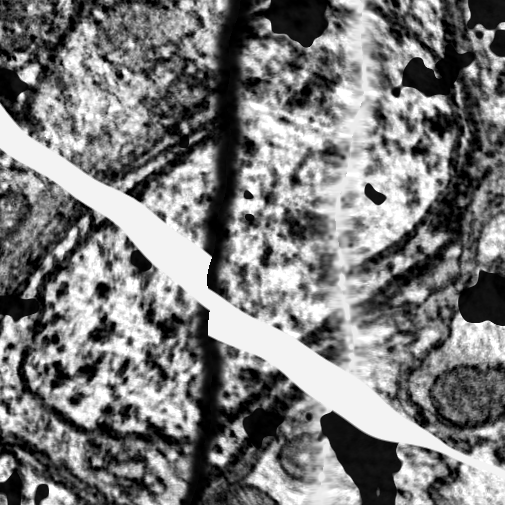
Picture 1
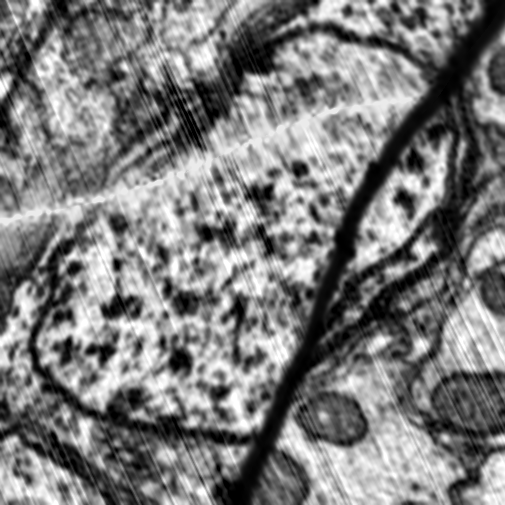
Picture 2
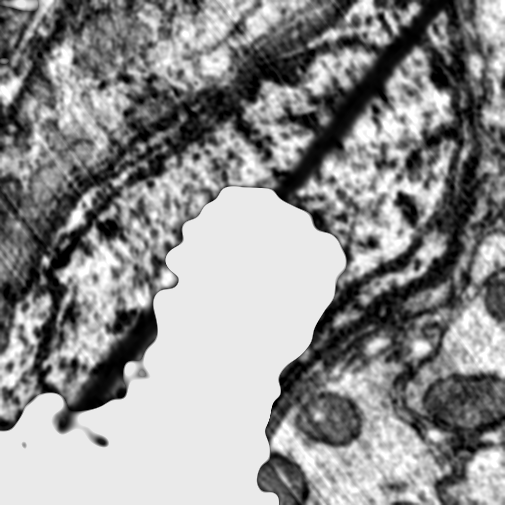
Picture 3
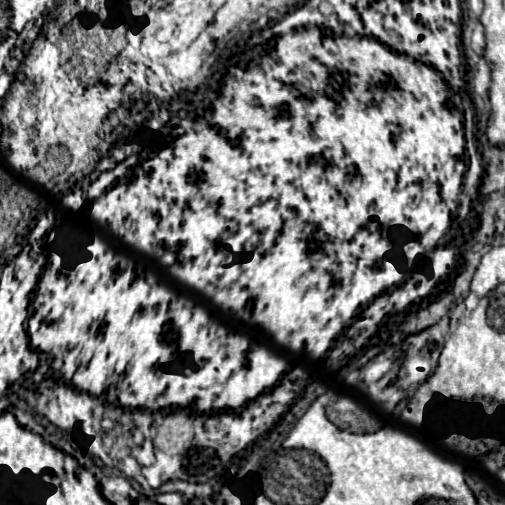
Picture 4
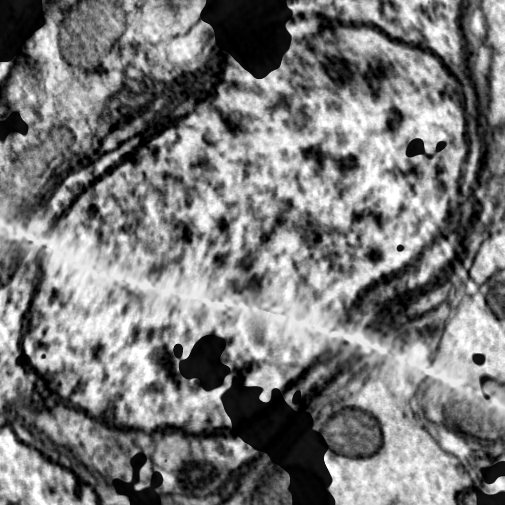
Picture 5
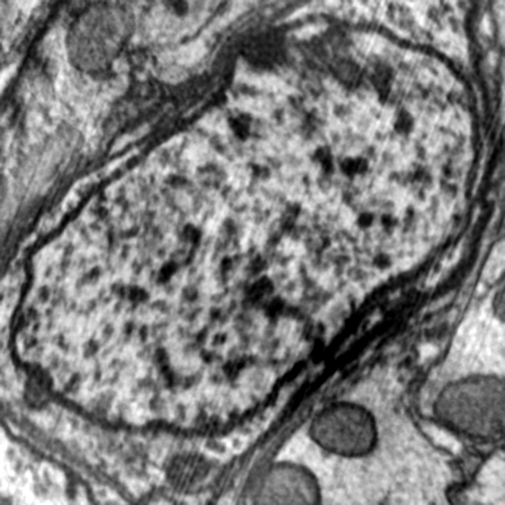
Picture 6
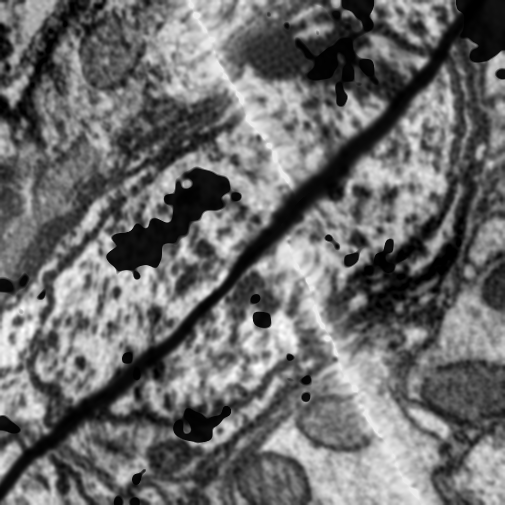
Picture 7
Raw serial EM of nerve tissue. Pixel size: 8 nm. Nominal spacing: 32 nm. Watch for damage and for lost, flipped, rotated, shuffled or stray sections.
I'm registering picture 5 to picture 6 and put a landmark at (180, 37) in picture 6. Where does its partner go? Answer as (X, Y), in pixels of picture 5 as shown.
(172, 34)

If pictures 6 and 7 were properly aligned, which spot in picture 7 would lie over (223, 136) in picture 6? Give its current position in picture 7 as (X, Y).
(242, 156)

